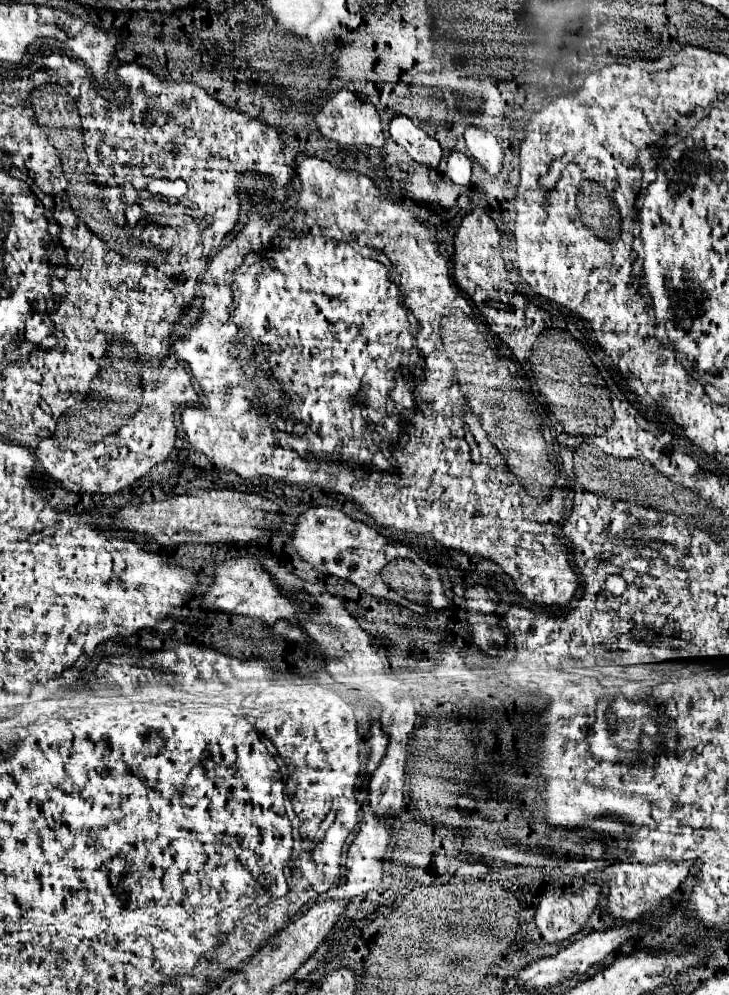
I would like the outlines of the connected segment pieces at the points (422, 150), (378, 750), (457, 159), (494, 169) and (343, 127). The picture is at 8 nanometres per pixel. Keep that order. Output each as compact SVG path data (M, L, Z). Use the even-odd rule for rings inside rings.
M402 115L394 117L390 121L390 135L402 149L406 149L406 153L414 161L430 169L436 169L440 165L442 155L444 155L440 143L428 137L422 129L418 129L408 117L402 117Z
M376 721L376 723L372 725L372 737L370 737L372 755L370 755L370 761L368 761L368 773L374 771L374 769L380 765L380 761L382 761L382 757L384 757L384 753L386 753L386 747L388 747L388 737L382 733L380 723Z
M452 153L448 157L448 177L458 185L468 185L472 175L472 161L464 153Z
M468 127L464 133L464 139L466 139L470 155L486 169L488 175L496 177L504 161L504 149L500 141L492 133L478 127Z
M348 89L338 91L330 101L326 101L322 111L316 115L316 125L326 139L336 141L340 145L370 145L370 147L380 149L386 143L384 129L382 129L376 107L372 103L360 99L356 93L352 93Z

